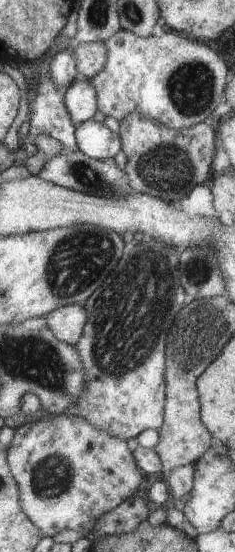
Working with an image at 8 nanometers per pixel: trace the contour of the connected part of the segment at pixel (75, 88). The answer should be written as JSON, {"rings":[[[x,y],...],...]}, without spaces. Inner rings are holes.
{"rings":[[[90,79],[72,83],[66,90],[64,103],[76,126],[93,119],[94,113],[98,111],[98,97]]]}

